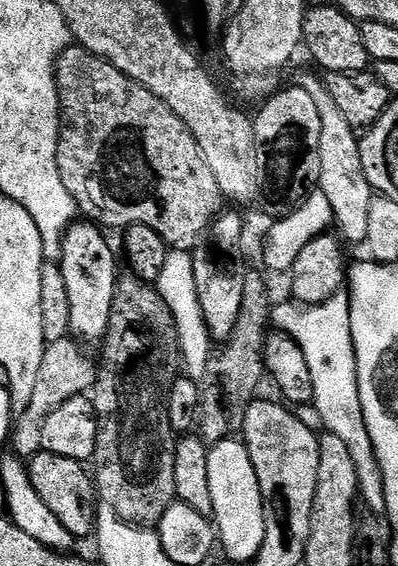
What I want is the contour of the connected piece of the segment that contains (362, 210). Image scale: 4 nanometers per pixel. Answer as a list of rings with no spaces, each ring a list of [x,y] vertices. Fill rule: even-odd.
[[[325,83],[309,85],[312,98],[316,98],[316,110],[320,110],[320,182],[318,188],[328,197],[334,211],[334,228],[347,245],[365,245],[368,238],[368,206],[372,206],[376,195],[364,174],[360,162],[360,140],[356,129],[348,126],[340,114],[336,102],[328,94]]]

